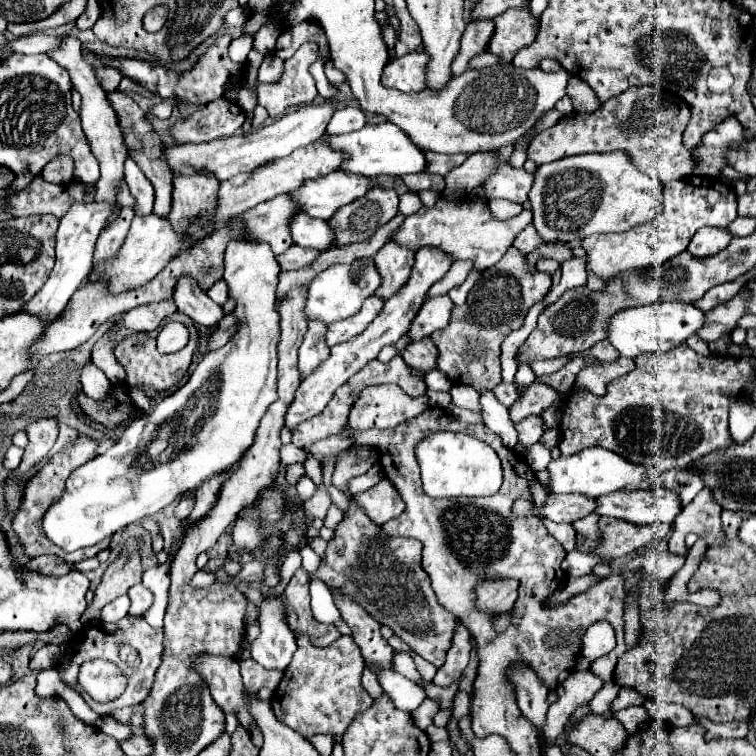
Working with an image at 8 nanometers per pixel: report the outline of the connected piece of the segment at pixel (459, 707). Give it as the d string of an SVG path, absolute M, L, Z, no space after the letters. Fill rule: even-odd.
M460 691L454 698L453 716L459 721L463 716L469 713L470 697L465 691Z

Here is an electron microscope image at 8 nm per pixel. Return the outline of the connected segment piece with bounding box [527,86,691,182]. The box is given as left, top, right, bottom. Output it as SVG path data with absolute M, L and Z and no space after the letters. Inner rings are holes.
M637 86L607 100L597 112L571 112L563 116L553 128L533 138L527 156L539 166L573 154L625 150L645 174L669 182L691 174L691 152L681 142L689 116L691 112L685 102L667 100L667 94L655 86Z

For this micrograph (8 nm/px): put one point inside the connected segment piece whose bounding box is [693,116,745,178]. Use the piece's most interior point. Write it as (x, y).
(709, 158)

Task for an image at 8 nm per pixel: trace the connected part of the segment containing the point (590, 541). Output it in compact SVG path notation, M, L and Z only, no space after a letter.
M587 514L585 518L579 518L579 520L573 522L575 530L587 538L587 540L585 540L585 546L583 546L583 548L577 548L579 552L589 552L589 550L599 542L597 520L599 520L599 516L595 516L595 514Z

